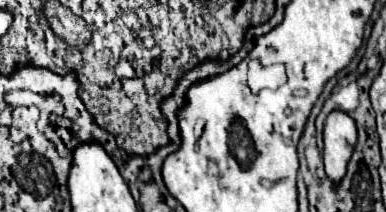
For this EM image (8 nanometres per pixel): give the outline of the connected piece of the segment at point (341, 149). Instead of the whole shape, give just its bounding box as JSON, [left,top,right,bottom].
[324,110,356,182]

